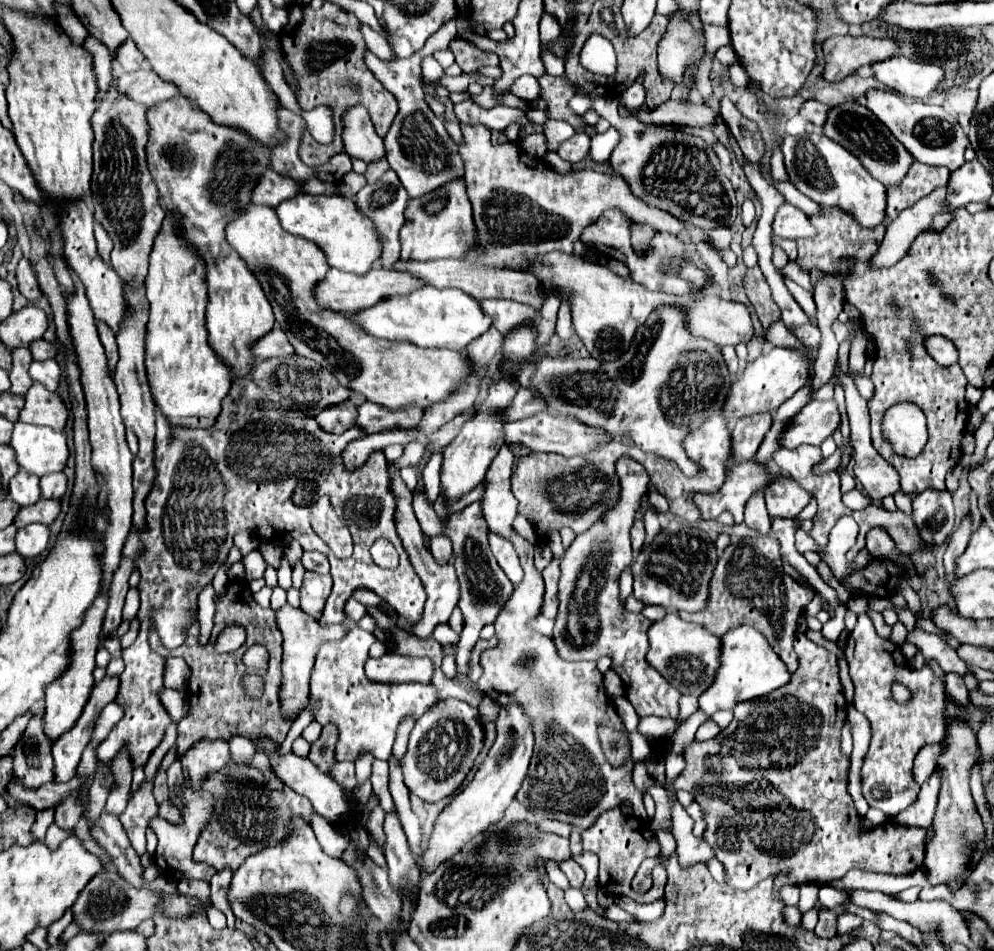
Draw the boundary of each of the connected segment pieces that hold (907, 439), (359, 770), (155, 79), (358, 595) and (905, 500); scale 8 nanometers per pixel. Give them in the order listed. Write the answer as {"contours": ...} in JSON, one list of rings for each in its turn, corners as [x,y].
{"contours":[[[[904,402],[892,406],[884,416],[882,428],[900,456],[918,456],[928,440],[924,412],[916,404]]],[[[362,756],[360,760],[356,760],[356,778],[358,778],[358,786],[362,786],[364,782],[368,782],[370,778],[370,768],[372,768],[372,756]]],[[[150,70],[120,74],[116,80],[116,88],[120,94],[132,98],[138,104],[144,104],[146,108],[152,108],[154,104],[170,100],[178,94],[178,88],[172,88],[168,82],[162,82],[160,76]]],[[[366,588],[356,589],[352,596],[356,600],[359,600],[360,603],[364,604],[366,608],[368,608],[368,606],[380,606],[380,602],[382,602],[374,592]]],[[[898,491],[893,495],[896,506],[899,510],[902,510],[905,514],[911,515],[912,509],[912,499],[907,494],[902,491]]]]}

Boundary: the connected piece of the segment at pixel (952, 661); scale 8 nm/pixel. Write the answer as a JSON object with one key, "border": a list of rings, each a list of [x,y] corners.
{"border":[[[914,630],[912,634],[908,634],[906,638],[908,642],[916,644],[920,648],[920,652],[924,654],[924,660],[926,662],[936,662],[946,674],[948,672],[954,672],[954,674],[960,674],[968,686],[968,690],[978,690],[978,680],[966,670],[966,664],[964,660],[960,660],[960,656],[956,656],[956,650],[950,648],[940,636],[936,634],[928,634],[924,630]]]}

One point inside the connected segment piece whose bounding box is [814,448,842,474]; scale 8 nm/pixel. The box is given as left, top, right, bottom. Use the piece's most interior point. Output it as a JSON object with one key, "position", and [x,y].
{"position":[831,463]}

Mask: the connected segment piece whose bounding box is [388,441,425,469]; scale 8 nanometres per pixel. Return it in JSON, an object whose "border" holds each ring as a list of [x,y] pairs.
{"border":[[[412,441],[404,447],[404,452],[398,460],[389,461],[388,463],[398,469],[407,466],[417,466],[424,453],[425,447],[421,446],[418,441]]]}

